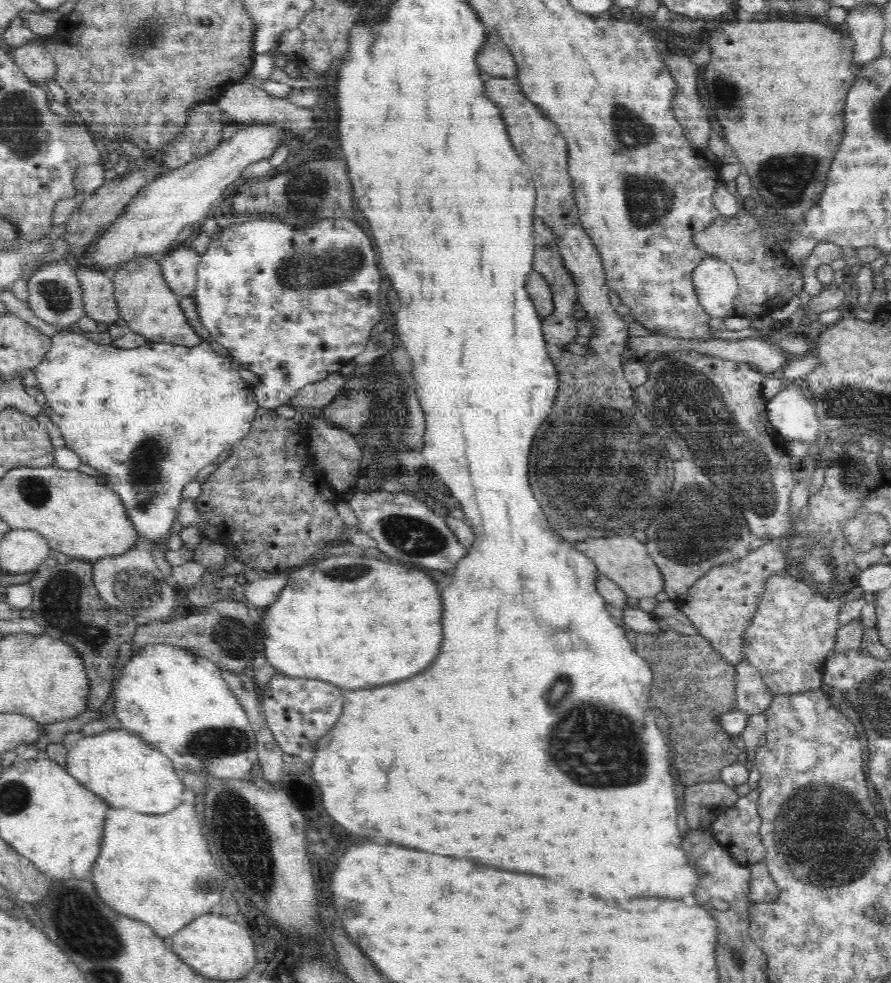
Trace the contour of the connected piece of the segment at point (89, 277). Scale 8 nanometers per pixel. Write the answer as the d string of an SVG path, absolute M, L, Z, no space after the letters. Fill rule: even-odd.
M75 264L78 280L83 294L83 316L89 316L100 326L121 323L115 301L115 286L106 272Z

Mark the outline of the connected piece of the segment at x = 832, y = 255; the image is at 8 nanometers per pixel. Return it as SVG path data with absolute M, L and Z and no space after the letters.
M819 242L800 265L800 274L804 276L804 297L814 297L823 291L819 287L815 274L820 265L830 265L843 258L844 248L832 242Z

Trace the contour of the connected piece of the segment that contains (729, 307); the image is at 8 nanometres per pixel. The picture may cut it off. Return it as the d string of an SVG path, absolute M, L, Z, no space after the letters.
M708 256L692 272L692 282L700 305L709 318L726 318L737 311L735 298L740 293L730 265Z

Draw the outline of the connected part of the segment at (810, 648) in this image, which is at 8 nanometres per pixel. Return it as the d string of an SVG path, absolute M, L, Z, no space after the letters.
M770 576L761 604L744 630L744 658L761 674L766 686L778 694L796 694L824 687L823 667L833 650L840 626L838 613L850 602L866 596L858 586L844 597L826 600L809 590L798 578Z

